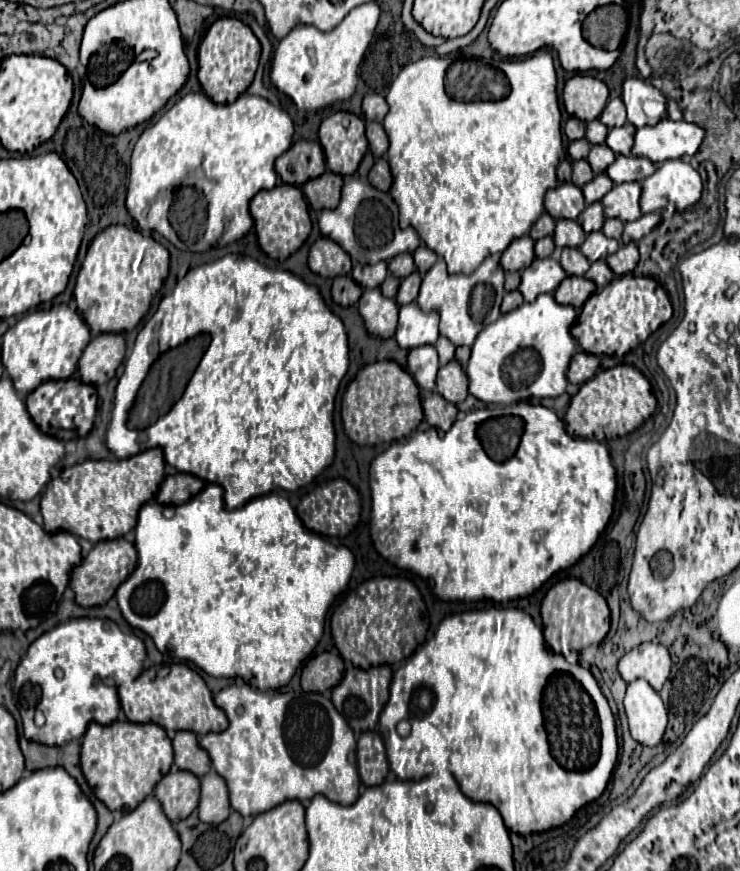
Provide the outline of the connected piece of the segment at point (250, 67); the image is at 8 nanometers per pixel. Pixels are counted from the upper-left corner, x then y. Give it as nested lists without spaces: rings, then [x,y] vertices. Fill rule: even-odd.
[[[219,18],[207,30],[197,50],[197,60],[199,60],[197,78],[209,100],[215,104],[235,102],[253,82],[259,56],[261,56],[261,46],[249,26],[245,26],[237,18]]]

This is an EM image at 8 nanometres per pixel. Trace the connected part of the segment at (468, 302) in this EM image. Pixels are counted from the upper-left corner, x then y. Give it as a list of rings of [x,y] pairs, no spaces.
[[[489,256],[471,274],[449,274],[445,260],[437,258],[435,266],[423,276],[417,304],[423,312],[437,312],[441,316],[441,336],[449,338],[455,346],[471,346],[475,336],[501,316],[499,306],[503,292],[503,270],[499,268],[499,258]]]

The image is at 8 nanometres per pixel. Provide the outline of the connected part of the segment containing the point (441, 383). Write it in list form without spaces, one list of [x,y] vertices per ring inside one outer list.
[[[451,360],[449,364],[439,368],[437,374],[437,392],[453,404],[459,404],[467,396],[467,374],[463,372],[461,364],[457,360]]]

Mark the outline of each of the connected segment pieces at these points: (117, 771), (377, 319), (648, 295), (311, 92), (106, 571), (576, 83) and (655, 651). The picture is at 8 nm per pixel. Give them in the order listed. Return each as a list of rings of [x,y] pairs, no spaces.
[[[91,722],[81,746],[81,770],[87,784],[95,790],[95,796],[109,810],[131,812],[145,796],[149,796],[155,784],[169,772],[173,764],[173,748],[165,730],[157,724],[133,724],[113,722],[101,726]]]
[[[379,288],[365,290],[359,298],[359,314],[365,330],[375,338],[391,338],[397,328],[399,306],[395,300],[385,298]]]
[[[625,274],[607,284],[607,288],[603,288],[601,292],[595,292],[587,300],[587,304],[583,304],[571,334],[577,344],[589,354],[623,356],[637,344],[645,342],[663,322],[671,318],[671,314],[673,308],[667,292],[657,280]]]
[[[367,2],[353,8],[331,32],[321,32],[315,26],[293,28],[273,52],[273,84],[279,92],[287,94],[299,110],[319,110],[337,100],[349,100],[355,92],[359,80],[357,70],[373,40],[377,22],[379,6],[375,2]]]
[[[125,538],[115,540],[101,540],[93,546],[93,550],[87,554],[87,558],[71,570],[71,590],[75,592],[75,600],[79,606],[101,606],[107,600],[113,598],[117,586],[127,580],[127,576],[137,566],[137,550],[131,542]]]
[[[573,76],[563,88],[563,106],[567,114],[591,122],[599,118],[609,98],[607,86],[593,76]]]
[[[645,642],[631,652],[627,652],[619,660],[619,674],[621,678],[629,684],[637,678],[643,678],[655,688],[657,692],[661,690],[663,682],[669,676],[671,668],[671,656],[665,646],[655,644],[655,642]]]

